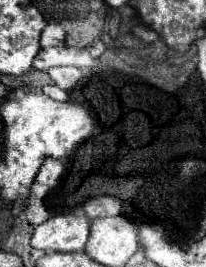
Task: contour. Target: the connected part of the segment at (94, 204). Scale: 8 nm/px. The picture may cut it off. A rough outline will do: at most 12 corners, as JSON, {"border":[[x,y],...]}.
{"border":[[94,197],[82,205],[90,219],[118,215],[116,197]]}

